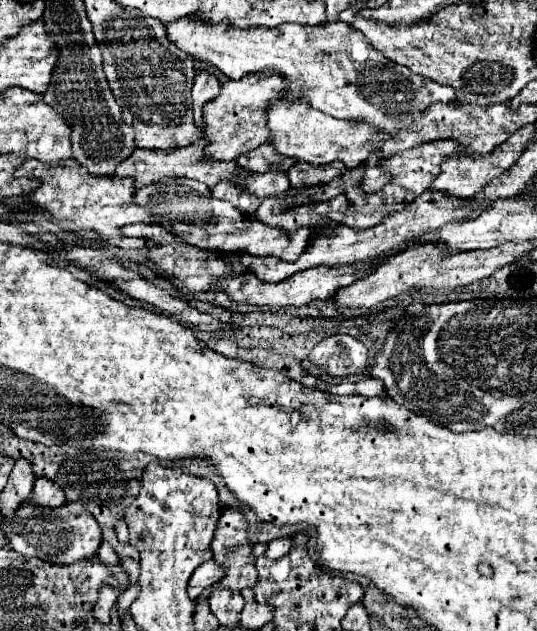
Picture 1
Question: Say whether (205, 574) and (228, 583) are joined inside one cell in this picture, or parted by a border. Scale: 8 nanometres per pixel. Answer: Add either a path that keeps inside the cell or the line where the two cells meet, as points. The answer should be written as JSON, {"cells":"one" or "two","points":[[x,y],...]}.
{"cells":"two","points":[[195,600],[207,588],[219,584],[227,576],[227,570],[224,569],[224,566],[214,559]]}

